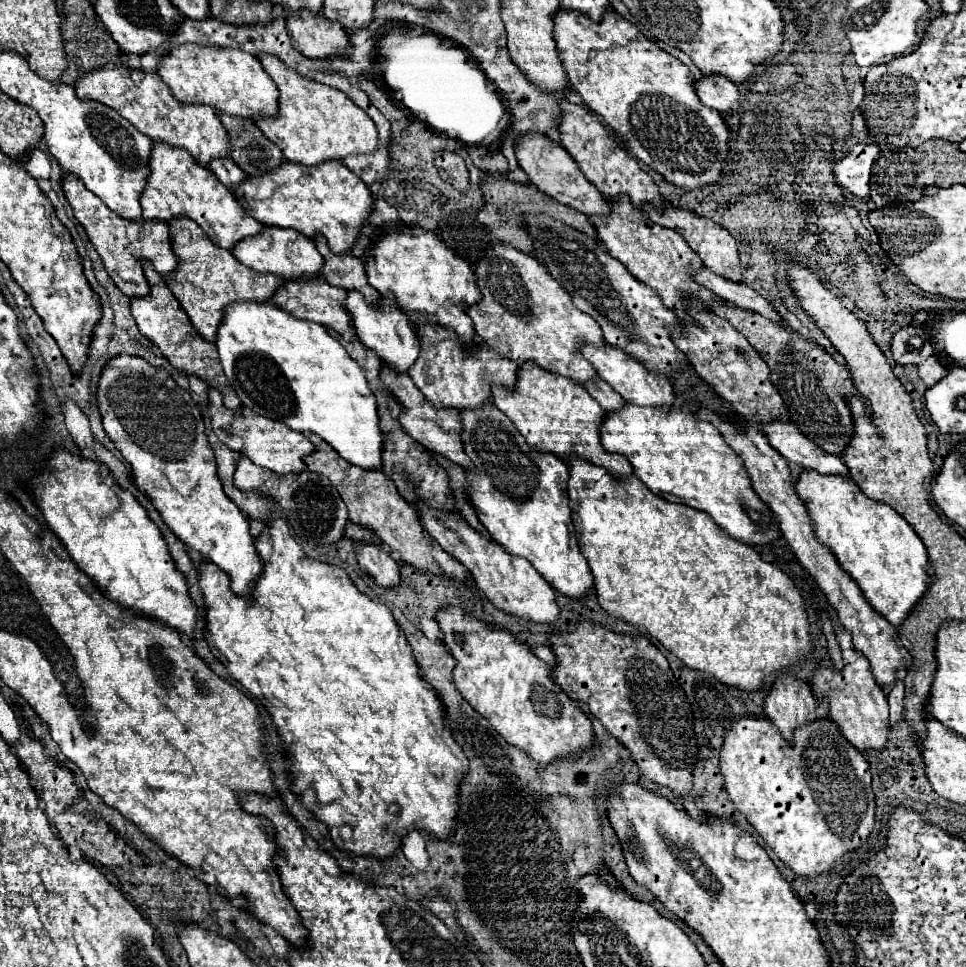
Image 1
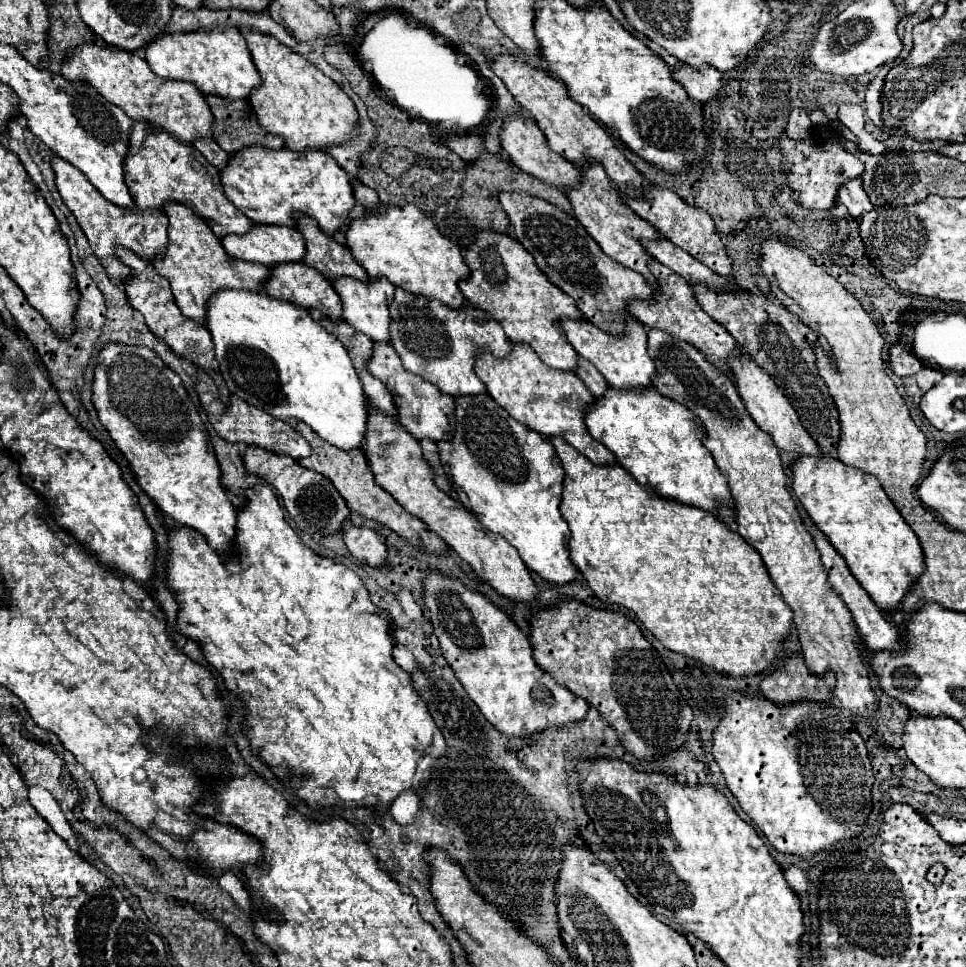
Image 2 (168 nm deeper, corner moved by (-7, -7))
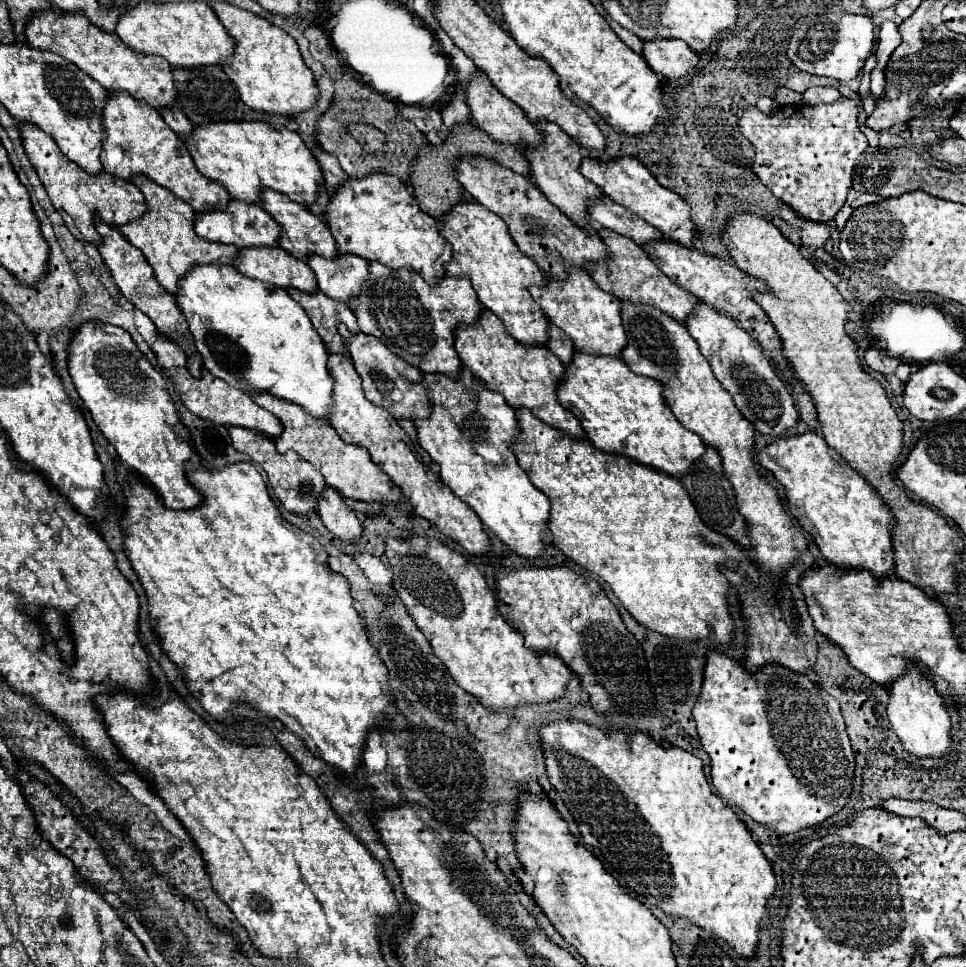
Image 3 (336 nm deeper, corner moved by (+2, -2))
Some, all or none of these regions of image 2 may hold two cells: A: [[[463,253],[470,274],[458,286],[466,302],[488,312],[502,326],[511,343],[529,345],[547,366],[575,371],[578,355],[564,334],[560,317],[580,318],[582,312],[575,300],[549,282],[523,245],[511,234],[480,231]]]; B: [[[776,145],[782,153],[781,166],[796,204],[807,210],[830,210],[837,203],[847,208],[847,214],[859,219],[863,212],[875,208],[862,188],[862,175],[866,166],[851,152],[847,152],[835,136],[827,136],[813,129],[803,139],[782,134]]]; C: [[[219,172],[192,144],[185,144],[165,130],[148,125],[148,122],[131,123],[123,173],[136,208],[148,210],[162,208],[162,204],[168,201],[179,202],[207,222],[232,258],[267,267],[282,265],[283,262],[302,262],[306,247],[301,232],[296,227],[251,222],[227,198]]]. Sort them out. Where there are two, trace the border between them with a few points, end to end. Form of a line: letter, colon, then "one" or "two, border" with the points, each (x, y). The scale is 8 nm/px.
A: one
B: two, border (861, 177), (849, 178), (838, 189), (837, 202)
C: two, border (253, 222), (247, 231), (243, 233), (228, 233), (220, 239)

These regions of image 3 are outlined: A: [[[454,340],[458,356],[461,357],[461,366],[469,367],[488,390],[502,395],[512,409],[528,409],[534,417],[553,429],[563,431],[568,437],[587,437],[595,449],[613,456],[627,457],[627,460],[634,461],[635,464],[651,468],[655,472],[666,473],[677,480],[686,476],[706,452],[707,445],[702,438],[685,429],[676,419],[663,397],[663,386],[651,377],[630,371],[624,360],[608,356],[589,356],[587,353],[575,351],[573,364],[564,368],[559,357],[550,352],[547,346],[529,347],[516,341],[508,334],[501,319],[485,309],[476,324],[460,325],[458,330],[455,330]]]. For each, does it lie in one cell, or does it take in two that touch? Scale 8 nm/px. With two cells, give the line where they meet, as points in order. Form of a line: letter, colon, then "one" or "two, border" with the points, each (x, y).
A: two, border (565, 368), (563, 378), (557, 386), (557, 400), (579, 421), (586, 436)

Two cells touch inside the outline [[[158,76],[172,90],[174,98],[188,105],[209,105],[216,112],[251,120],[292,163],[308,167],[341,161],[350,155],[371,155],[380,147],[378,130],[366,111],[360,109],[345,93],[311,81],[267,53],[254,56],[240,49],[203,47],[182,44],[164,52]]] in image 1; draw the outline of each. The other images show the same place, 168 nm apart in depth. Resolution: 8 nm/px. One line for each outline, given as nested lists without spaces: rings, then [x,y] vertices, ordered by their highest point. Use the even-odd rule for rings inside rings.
[[[182,44],[164,52],[158,76],[172,90],[174,98],[188,105],[209,105],[216,112],[242,117],[256,123],[260,117],[273,118],[279,108],[279,91],[270,75],[264,71],[257,56],[240,49],[203,47],[198,44]]]
[[[261,53],[257,57],[278,87],[279,108],[275,117],[260,117],[255,125],[280,147],[285,160],[313,167],[320,163],[343,162],[350,155],[371,155],[378,150],[380,141],[375,123],[345,93],[307,79],[274,55]]]

